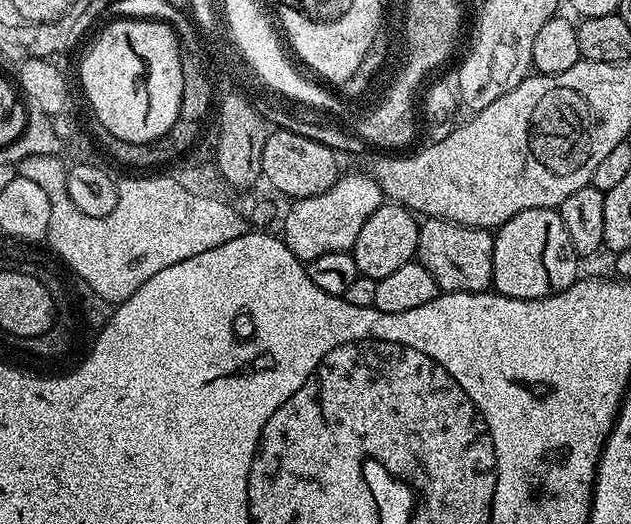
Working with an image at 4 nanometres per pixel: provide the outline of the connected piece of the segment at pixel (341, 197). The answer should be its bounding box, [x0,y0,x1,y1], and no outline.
[283,173,384,264]

